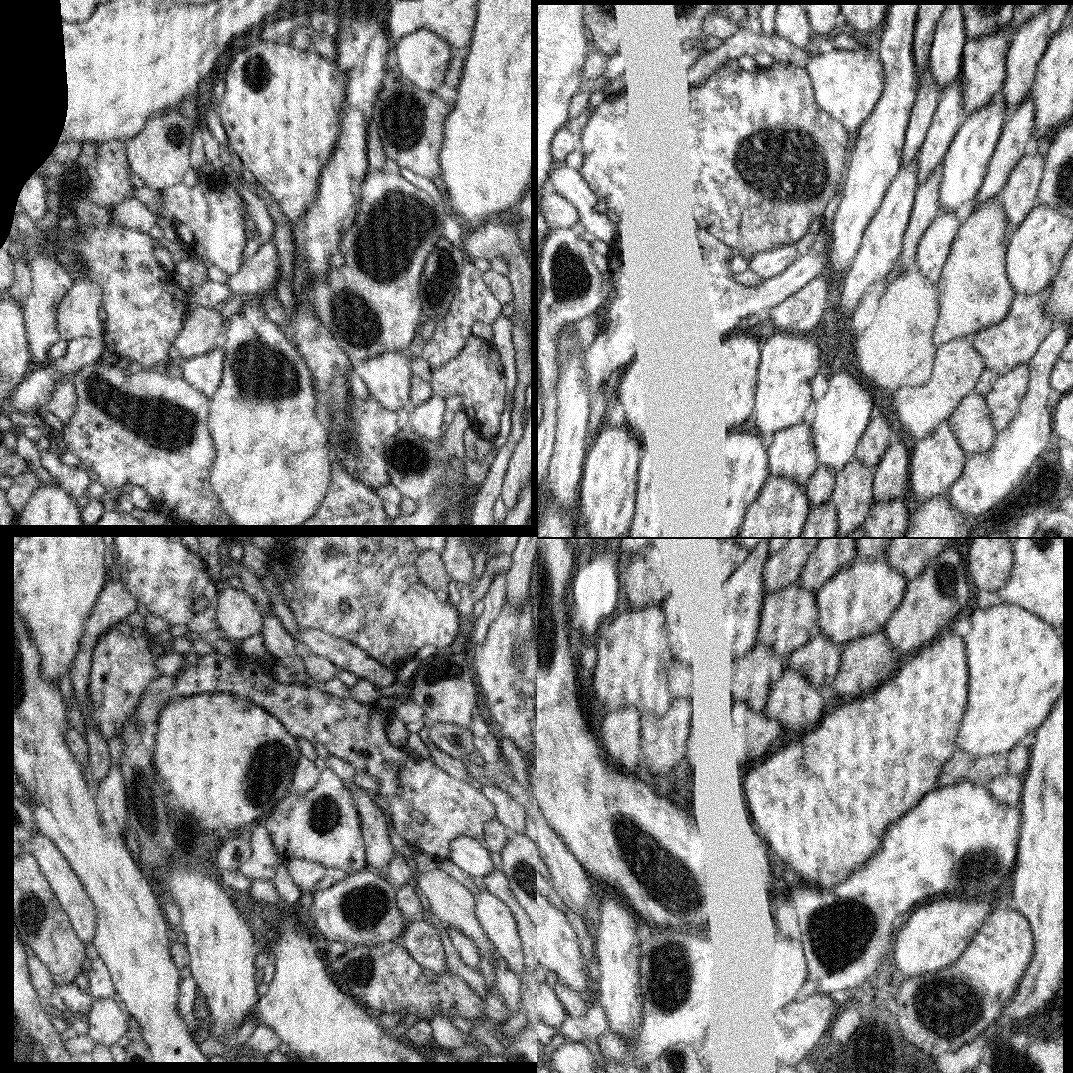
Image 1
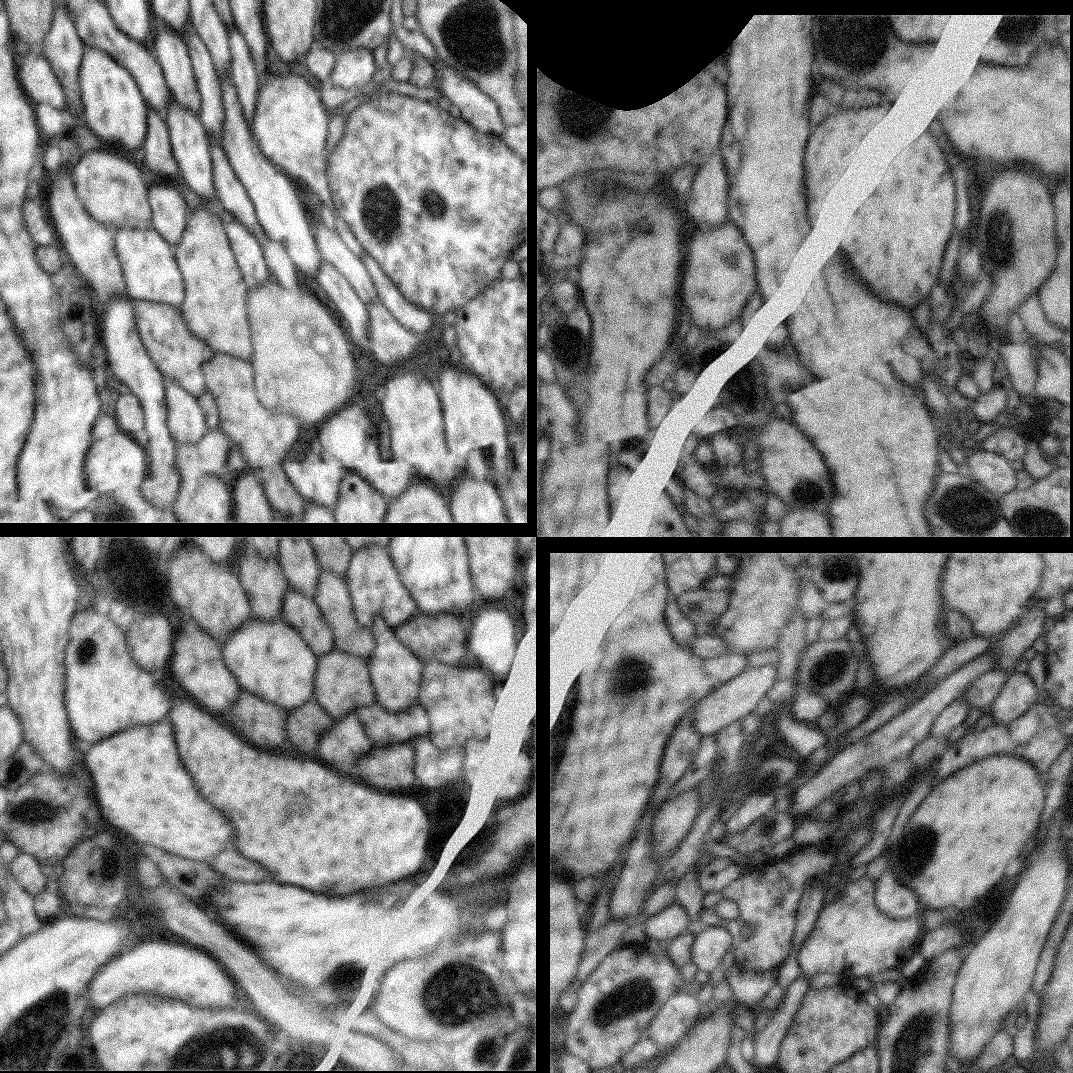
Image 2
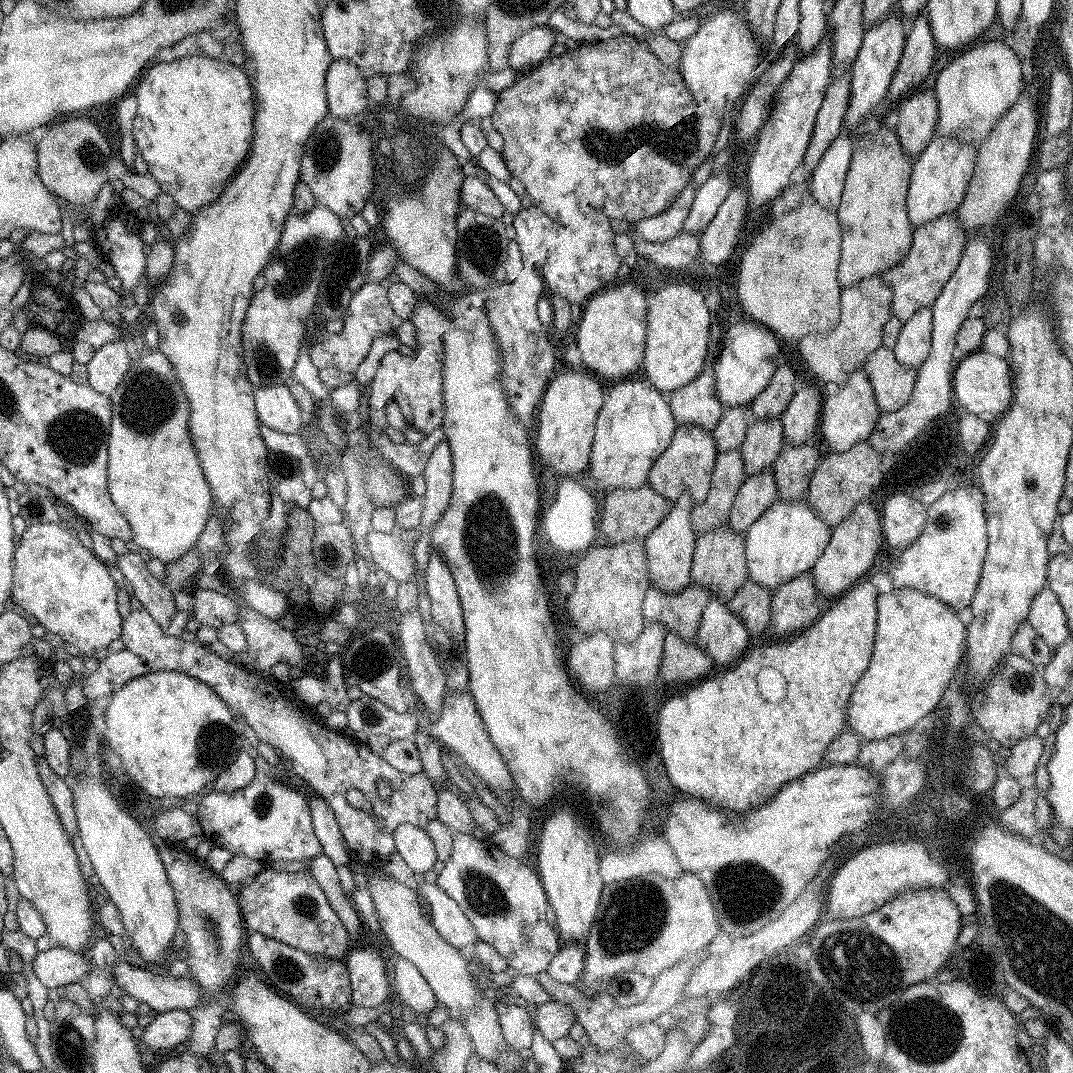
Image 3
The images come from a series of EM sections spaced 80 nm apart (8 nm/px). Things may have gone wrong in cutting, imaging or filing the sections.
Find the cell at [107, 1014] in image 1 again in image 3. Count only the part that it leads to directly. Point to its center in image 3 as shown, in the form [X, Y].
[57, 968]

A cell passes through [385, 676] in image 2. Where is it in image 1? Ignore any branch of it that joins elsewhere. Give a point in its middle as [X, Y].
[738, 605]

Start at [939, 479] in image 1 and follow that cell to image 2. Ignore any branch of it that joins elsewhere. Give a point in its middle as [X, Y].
[203, 504]

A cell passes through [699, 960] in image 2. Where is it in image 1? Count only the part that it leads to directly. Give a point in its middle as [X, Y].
[469, 854]

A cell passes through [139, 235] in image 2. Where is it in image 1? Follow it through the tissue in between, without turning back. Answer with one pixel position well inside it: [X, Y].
[1036, 249]

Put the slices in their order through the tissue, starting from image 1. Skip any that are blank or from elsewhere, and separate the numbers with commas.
1, 3, 2

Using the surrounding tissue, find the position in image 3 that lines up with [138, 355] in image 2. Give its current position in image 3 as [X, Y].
[961, 270]

